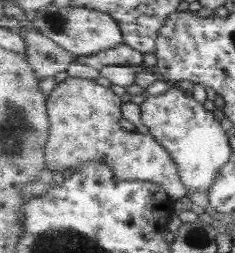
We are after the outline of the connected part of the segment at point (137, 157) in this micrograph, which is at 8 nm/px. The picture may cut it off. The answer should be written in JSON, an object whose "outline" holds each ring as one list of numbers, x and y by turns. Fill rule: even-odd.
{"outline":[[67,77,58,83,47,99,50,136,47,142,47,169,51,172,77,170,83,164,105,164,121,181,147,181,161,184,174,201,181,201,187,186,179,176,179,166,152,134,133,134,119,125,122,117,120,96,93,79]]}

